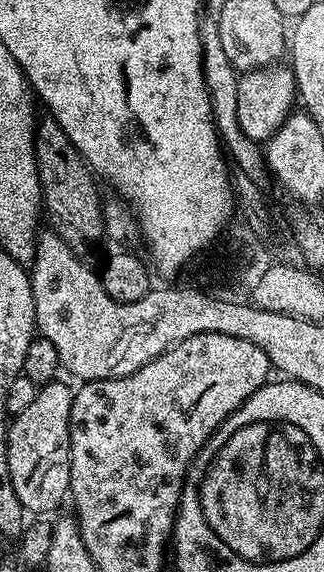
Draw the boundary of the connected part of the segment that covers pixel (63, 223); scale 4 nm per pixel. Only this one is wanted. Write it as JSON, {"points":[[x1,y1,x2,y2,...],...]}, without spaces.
{"points":[[51,117,42,118,38,122,35,157,43,211,47,219,49,215,48,226,76,253,84,253,88,247,102,242,105,239,105,208,101,191,97,188,98,180,79,149,75,149,71,137,67,137,67,133,63,133,63,129]]}

